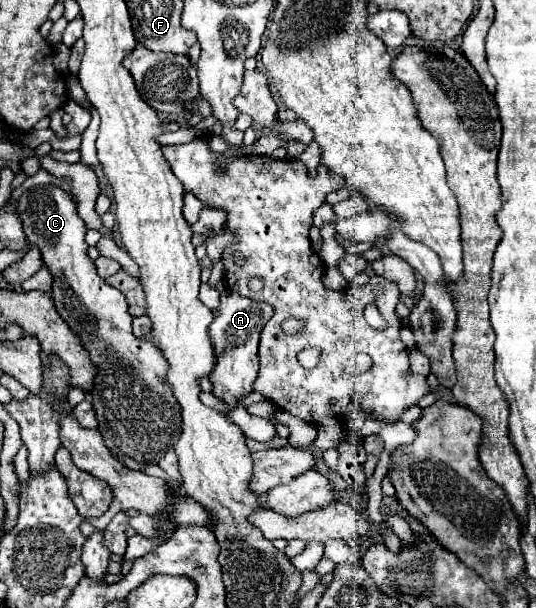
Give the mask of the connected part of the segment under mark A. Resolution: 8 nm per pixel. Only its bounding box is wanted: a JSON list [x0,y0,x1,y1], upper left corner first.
[209,291,273,407]

